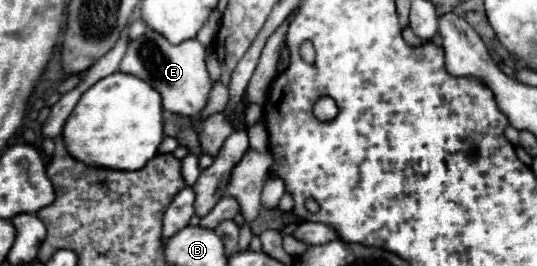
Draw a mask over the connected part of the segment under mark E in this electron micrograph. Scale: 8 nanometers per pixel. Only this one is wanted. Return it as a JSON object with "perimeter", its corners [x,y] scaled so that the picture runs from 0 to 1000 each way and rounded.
{"perimeter":[[[270,117],[263,139],[240,162],[222,267],[244,274],[277,320],[289,320],[304,365],[304,410],[341,440],[363,440],[385,395],[385,365],[397,327],[397,305],[382,259],[382,177],[367,147],[318,169],[304,132],[289,117]]]}

